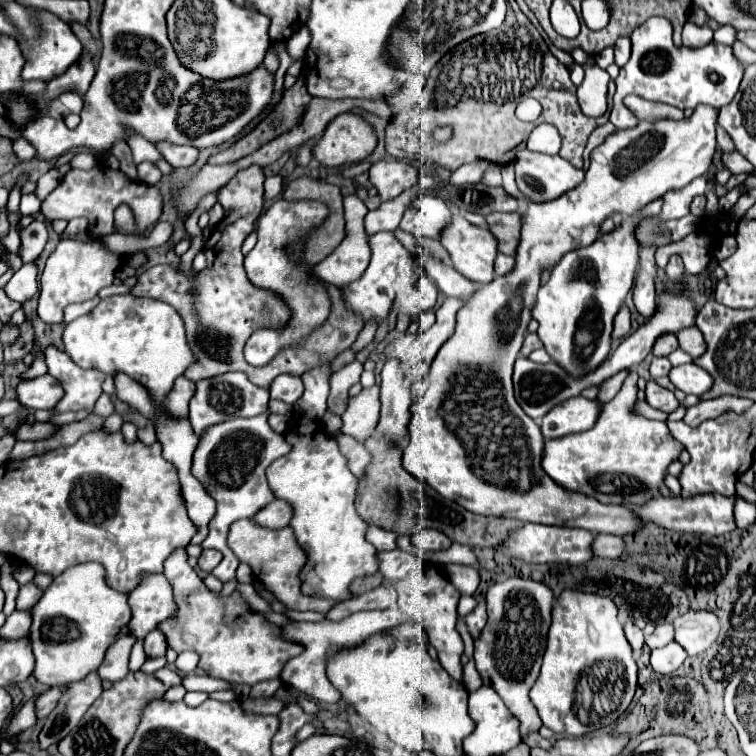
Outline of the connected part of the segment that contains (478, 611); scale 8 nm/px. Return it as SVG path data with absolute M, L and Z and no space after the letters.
M479 602L479 604L477 604L477 608L475 608L471 614L467 614L467 616L465 616L465 622L467 622L467 626L469 626L471 636L473 636L473 638L479 638L479 636L481 636L483 626L485 626L485 622L487 622L485 602Z

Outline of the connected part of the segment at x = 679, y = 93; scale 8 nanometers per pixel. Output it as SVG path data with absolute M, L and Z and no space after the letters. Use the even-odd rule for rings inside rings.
M659 16L649 18L631 34L631 42L635 42L631 58L627 66L621 68L615 80L617 92L613 96L613 110L611 110L613 124L625 124L623 98L627 94L677 106L679 110L695 108L697 104L711 104L715 108L721 108L733 100L735 92L739 90L745 64L741 64L733 56L731 46L709 42L701 48L685 48L685 46L675 46L672 36L671 23Z

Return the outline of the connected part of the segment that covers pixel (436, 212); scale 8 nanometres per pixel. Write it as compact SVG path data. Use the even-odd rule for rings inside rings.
M419 194L403 212L399 228L417 238L437 238L445 222L449 222L449 208L445 202L431 194Z

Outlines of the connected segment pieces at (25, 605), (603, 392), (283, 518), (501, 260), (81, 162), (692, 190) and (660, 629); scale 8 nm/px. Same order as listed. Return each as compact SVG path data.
M33 582L21 586L15 600L17 602L15 610L29 610L29 606L33 606L33 602L37 602L39 596L41 596L41 588L37 588Z
M623 370L621 374L615 374L611 376L609 380L605 380L601 386L599 386L599 394L597 394L597 402L609 402L617 392L619 392L619 384L623 384L623 378L627 376L627 372Z
M273 500L273 502L269 502L265 508L261 508L253 516L253 522L259 524L259 526L263 526L263 528L279 530L279 528L285 528L289 524L291 516L293 516L293 512L291 512L291 506L287 502Z
M497 254L497 258L495 258L495 274L497 274L497 276L507 274L509 270L513 270L513 266L515 266L515 258L513 258L513 256Z
M77 152L73 158L71 158L71 162L69 162L69 166L71 168L81 168L81 170L85 170L85 168L93 168L95 166L95 158L93 158L93 154L87 154L87 152Z
M705 176L695 178L691 184L687 184L681 190L669 190L663 194L663 210L659 214L661 222L663 220L677 220L689 214L689 204L697 194L707 192L707 180Z
M671 624L657 626L651 636L645 636L645 644L647 644L649 648L661 648L661 646L669 644L671 640L673 640L673 626L671 626Z

